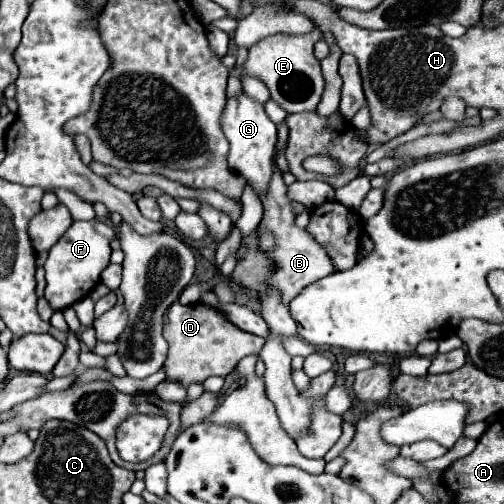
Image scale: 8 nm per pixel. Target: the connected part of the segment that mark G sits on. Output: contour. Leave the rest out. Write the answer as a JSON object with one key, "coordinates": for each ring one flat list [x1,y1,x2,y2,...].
{"coordinates":[[244,91,236,97,230,97,224,109,222,117,222,129,230,141,230,155,228,155,228,165,232,171,244,175,248,183,252,185,256,197,262,201,268,193,268,185,274,173,274,151,276,151,276,125,268,119,264,111,264,103,256,103,250,99]]}

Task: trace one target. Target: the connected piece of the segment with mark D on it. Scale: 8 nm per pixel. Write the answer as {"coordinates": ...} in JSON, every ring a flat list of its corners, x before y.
{"coordinates":[[172,303,162,333,170,345,162,369,166,371,168,381,176,381,182,387,190,387,192,383,202,383,210,375,226,377,228,373,234,371,234,367,242,357,258,353,264,345,262,337,238,329,218,309,208,307,204,303,192,303,192,305]]}

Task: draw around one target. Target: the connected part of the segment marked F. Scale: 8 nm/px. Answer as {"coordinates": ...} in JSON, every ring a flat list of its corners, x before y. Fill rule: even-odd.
{"coordinates":[[92,219,92,221,74,221,72,227,60,237,60,241,50,249,50,255,44,263,46,269,46,291,44,297,54,311,62,311,76,303,80,297,86,297,98,283,100,271,110,263,110,239,116,237,114,227]]}

